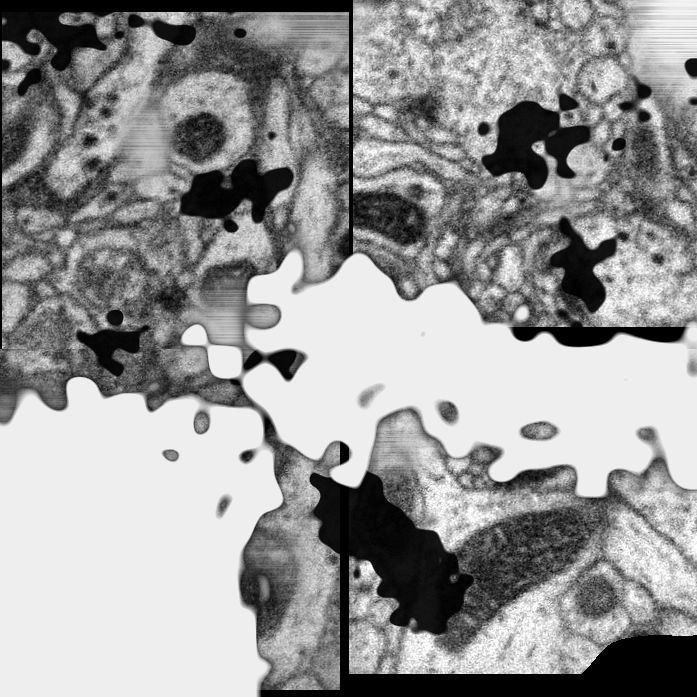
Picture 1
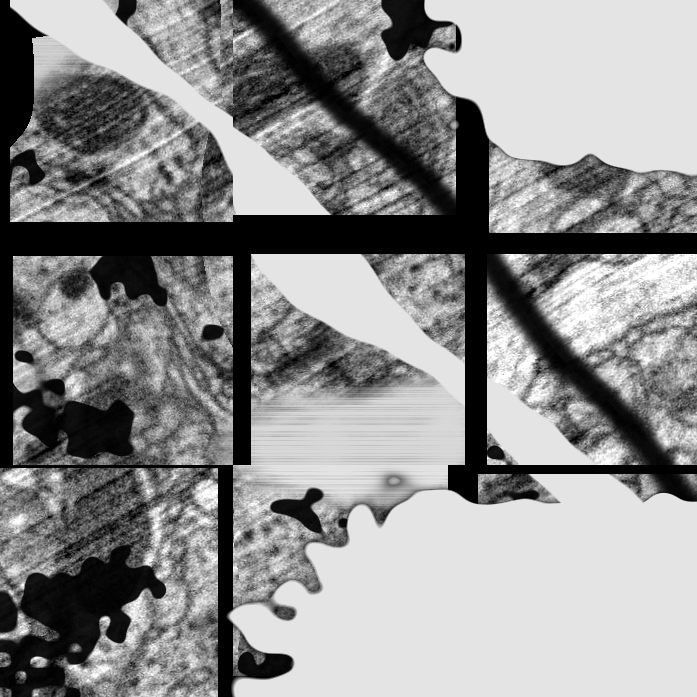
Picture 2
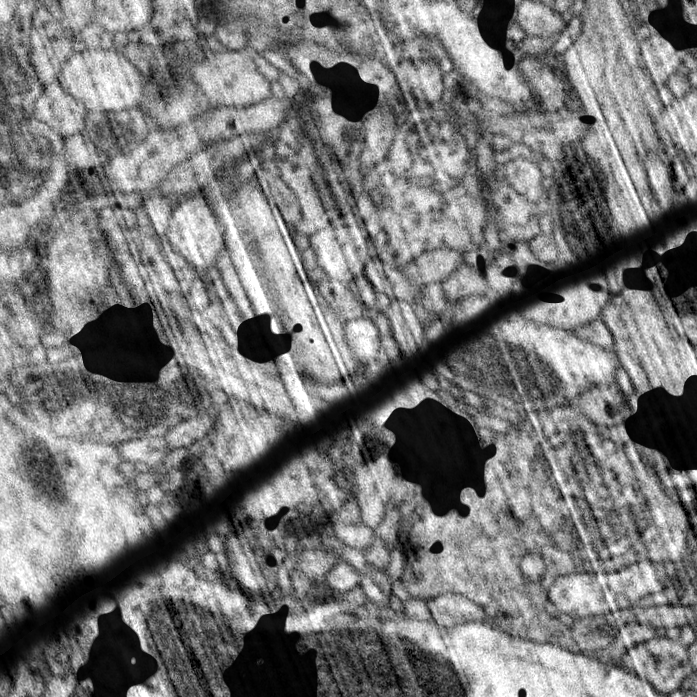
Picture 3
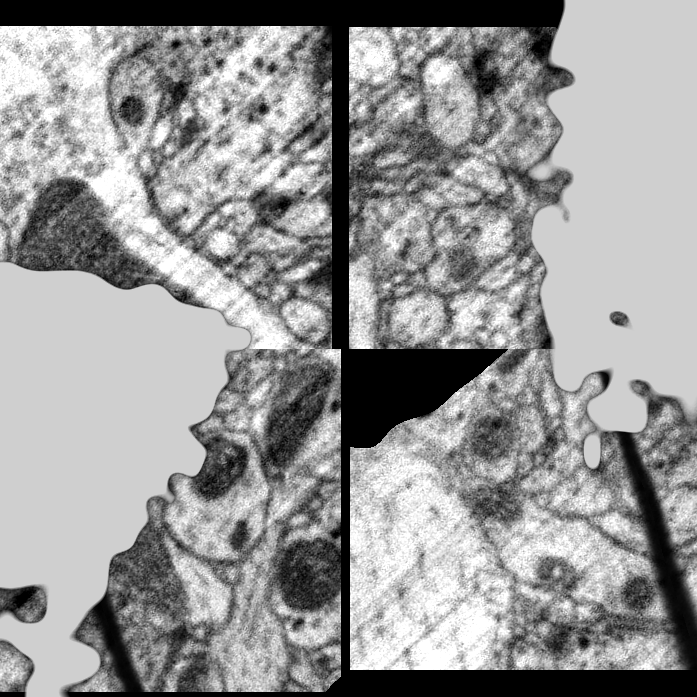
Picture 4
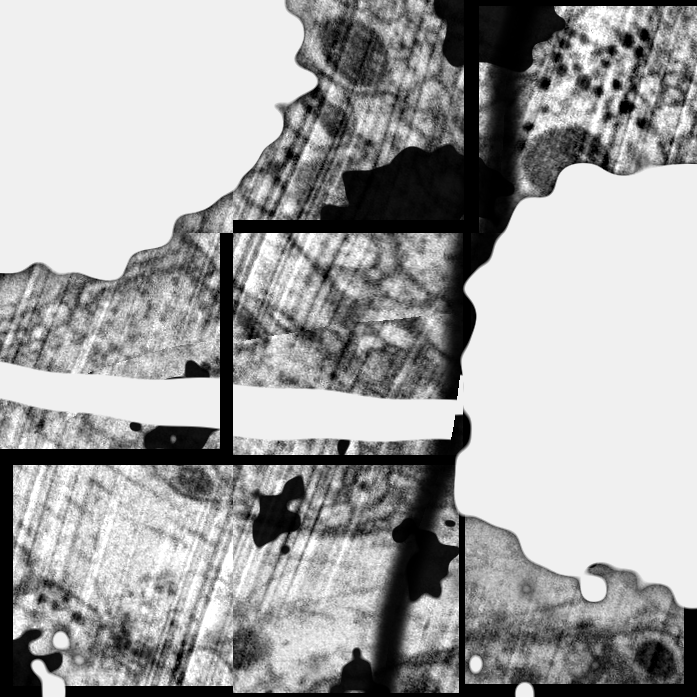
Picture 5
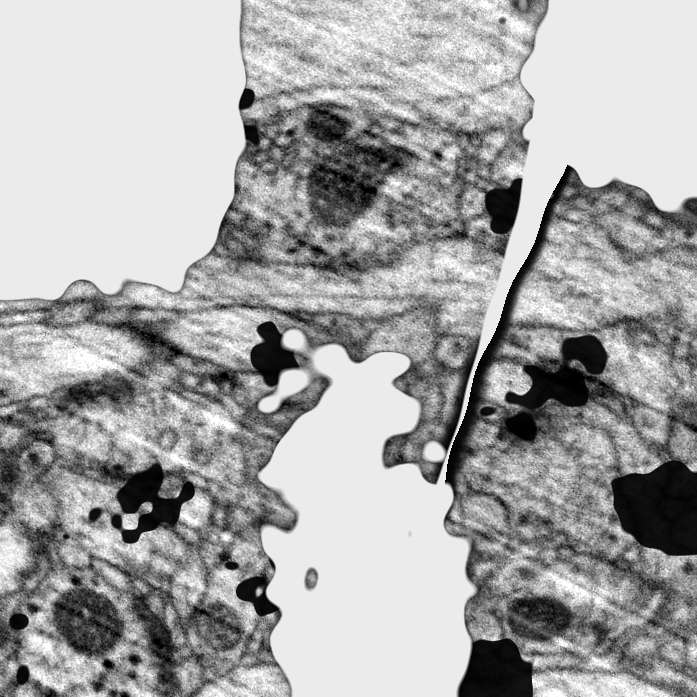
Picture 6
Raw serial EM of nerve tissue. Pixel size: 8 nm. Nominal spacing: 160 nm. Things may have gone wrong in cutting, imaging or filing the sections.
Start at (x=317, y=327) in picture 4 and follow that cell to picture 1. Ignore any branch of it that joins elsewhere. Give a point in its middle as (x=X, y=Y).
(x=600, y=77)

